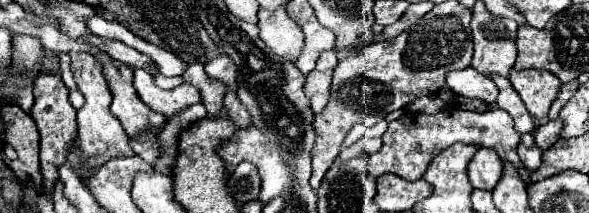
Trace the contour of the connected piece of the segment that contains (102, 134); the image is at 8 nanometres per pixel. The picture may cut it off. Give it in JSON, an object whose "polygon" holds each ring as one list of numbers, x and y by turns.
{"polygon":[[70,52,72,58,72,72,78,84,78,90,84,94,86,104,78,110,78,142,82,148,82,156,94,156,98,164,104,164,112,158,126,158,134,156,134,150,128,146,128,134,124,132,120,120,110,112,112,94,102,74,102,66,94,60,88,52]]}

